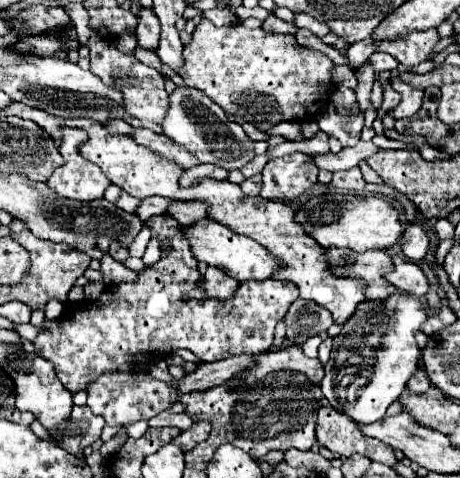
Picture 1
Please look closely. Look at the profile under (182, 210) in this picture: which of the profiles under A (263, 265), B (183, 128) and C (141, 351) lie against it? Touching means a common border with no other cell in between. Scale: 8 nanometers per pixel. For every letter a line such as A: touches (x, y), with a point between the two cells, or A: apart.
A: touches (199, 220)
B: apart
C: touches (176, 220)

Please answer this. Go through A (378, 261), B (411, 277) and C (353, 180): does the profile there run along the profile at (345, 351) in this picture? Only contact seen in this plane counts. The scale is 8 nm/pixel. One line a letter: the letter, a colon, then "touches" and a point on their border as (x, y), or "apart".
A: touches (382, 297)
B: touches (409, 292)
C: apart

